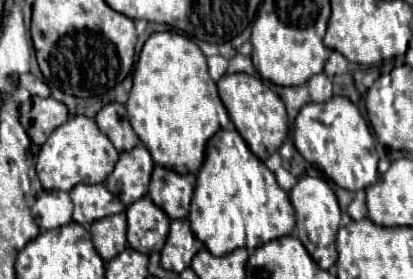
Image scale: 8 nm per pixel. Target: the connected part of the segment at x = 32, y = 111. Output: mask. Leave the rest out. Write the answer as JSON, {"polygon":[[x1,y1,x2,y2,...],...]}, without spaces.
{"polygon":[[31,97,29,101,21,103,21,123,27,127,27,133,33,143,43,145,47,135,55,131,55,127,63,125,69,119,65,103,53,97]]}

